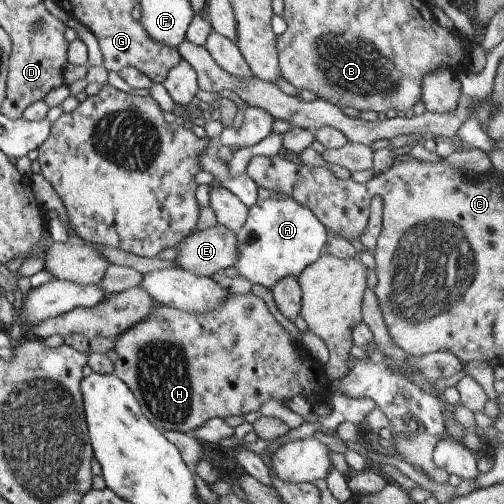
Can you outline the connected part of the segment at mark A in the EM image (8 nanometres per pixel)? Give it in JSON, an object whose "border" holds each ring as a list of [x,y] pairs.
{"border":[[[257,199],[248,207],[245,222],[234,231],[236,261],[234,268],[251,284],[270,289],[286,277],[295,277],[323,252],[328,236],[318,217],[293,199]]]}

